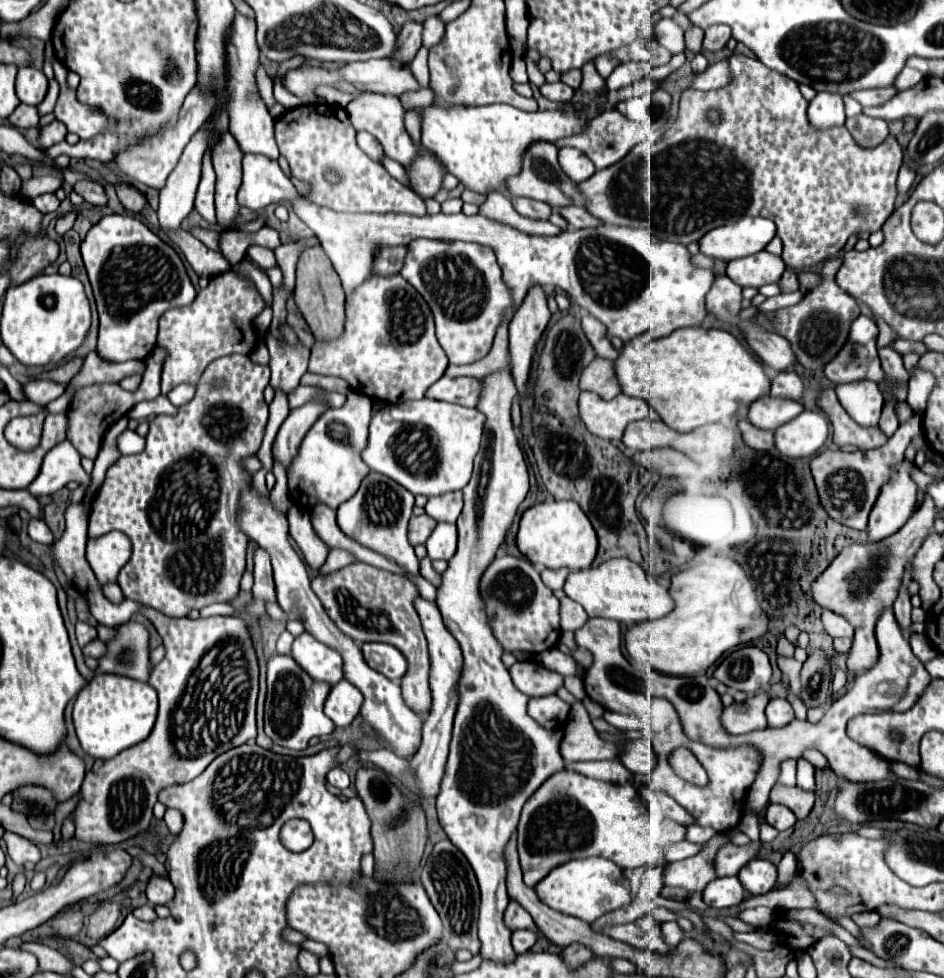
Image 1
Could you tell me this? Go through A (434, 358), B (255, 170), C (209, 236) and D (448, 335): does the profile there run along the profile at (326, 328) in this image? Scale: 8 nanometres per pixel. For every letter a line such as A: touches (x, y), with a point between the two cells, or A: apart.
A: touches (344, 326)
B: touches (334, 268)
C: apart
D: apart

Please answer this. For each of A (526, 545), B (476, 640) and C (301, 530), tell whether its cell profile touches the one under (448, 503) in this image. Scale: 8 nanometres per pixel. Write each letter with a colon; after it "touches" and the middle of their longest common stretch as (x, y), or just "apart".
A: apart
B: touches (462, 508)
C: apart

